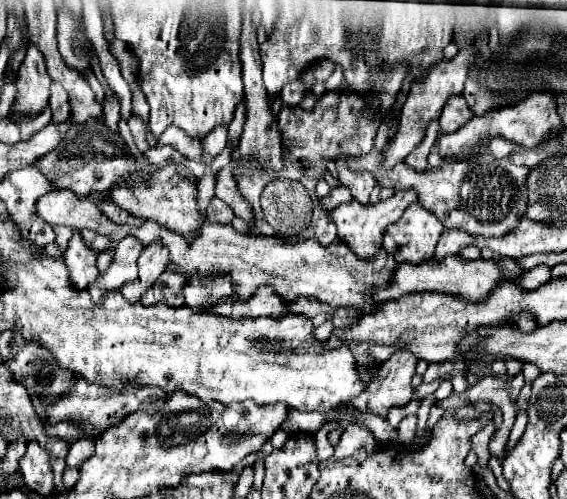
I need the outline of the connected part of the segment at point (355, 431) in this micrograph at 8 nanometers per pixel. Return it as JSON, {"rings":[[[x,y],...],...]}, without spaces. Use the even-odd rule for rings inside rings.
{"rings":[[[349,423],[345,429],[343,429],[343,435],[341,435],[341,441],[339,445],[335,447],[335,457],[337,459],[343,459],[343,457],[353,457],[353,455],[359,455],[361,449],[367,449],[369,453],[377,451],[381,447],[381,443],[373,437],[373,433],[365,427],[365,425],[359,425],[359,423]]]}

